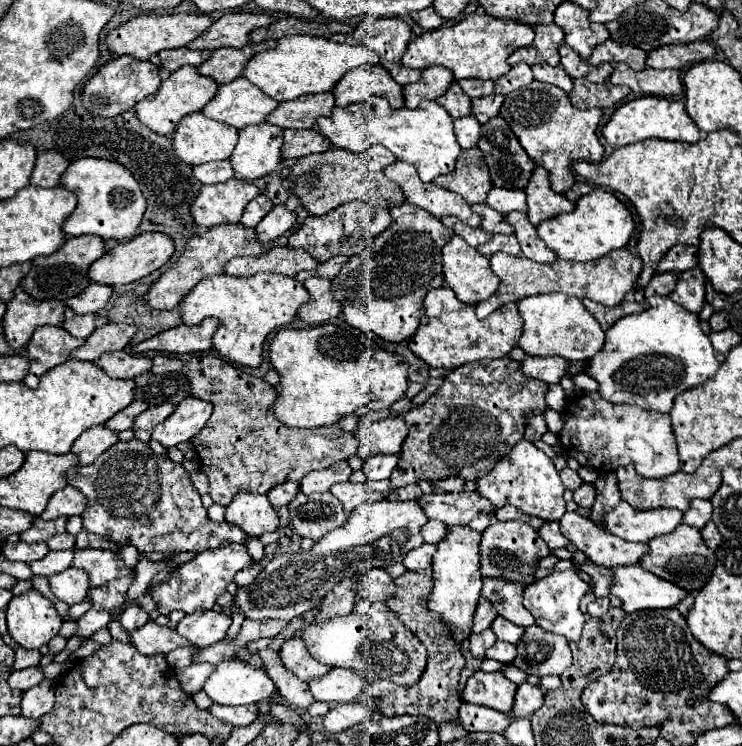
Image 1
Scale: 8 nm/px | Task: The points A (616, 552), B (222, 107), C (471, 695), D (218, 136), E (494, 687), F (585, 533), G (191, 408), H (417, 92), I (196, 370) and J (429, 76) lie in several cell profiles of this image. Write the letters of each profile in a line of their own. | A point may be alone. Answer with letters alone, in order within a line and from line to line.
A F
B
C E
D
G
H J
I

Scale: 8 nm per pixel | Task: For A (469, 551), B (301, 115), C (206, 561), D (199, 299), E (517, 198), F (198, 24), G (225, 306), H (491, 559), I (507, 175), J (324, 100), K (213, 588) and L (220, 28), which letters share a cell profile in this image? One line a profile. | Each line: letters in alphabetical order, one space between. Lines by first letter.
A
B J
C K
D G
E
F
H
I
L

